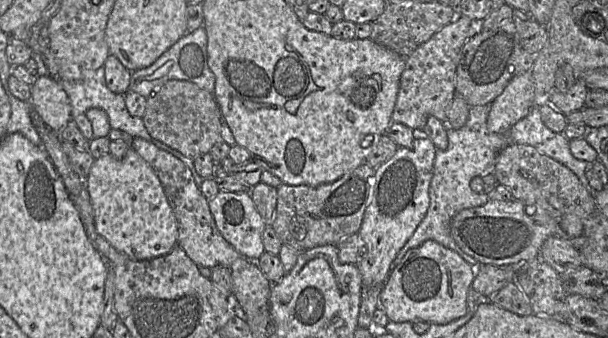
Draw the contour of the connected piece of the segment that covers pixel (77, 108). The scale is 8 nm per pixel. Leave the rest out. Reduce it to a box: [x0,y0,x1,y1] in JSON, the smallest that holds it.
[59,65,152,143]

